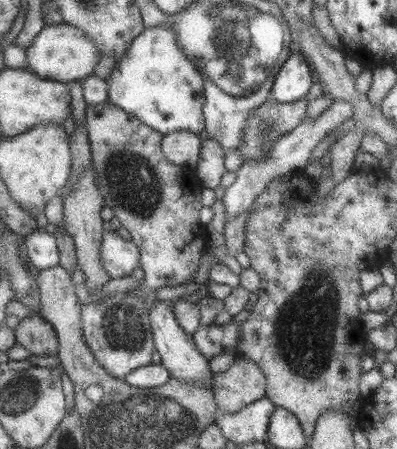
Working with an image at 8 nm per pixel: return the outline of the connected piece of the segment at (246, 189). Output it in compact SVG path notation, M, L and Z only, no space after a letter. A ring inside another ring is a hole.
M334 100L315 119L308 119L300 123L294 130L283 134L271 150L270 156L264 160L246 160L237 170L236 180L225 189L223 203L227 222L236 219L243 212L247 212L254 202L254 199L263 191L263 188L277 176L285 175L292 170L304 170L308 161L311 160L312 150L326 138L327 134L333 132L344 119L348 119L353 114L352 105L342 100Z

